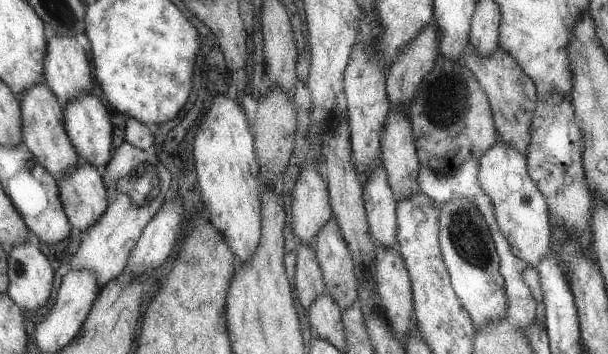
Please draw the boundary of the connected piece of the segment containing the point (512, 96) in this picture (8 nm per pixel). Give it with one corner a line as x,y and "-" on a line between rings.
499,47
485,58
472,54
470,49
466,48
464,49
464,61
464,67
471,70
476,81
487,94
495,120
495,132
498,135
498,141
518,150
525,157
528,144
531,143
531,117
534,116
535,103
538,100
535,82
523,72
523,69
520,69
510,54

